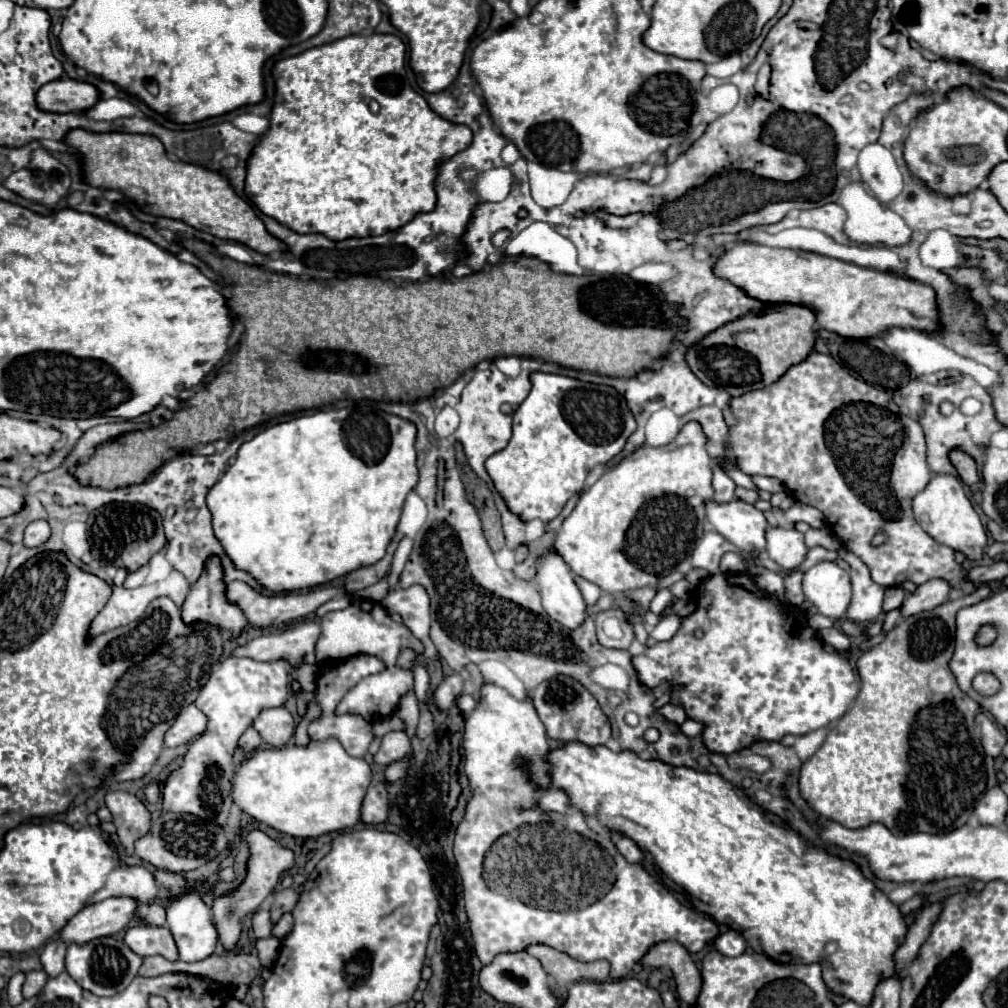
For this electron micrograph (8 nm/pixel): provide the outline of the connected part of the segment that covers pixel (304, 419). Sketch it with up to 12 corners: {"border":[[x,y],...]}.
{"border":[[369,404],[239,446],[217,540],[271,592],[379,562],[419,480]]}

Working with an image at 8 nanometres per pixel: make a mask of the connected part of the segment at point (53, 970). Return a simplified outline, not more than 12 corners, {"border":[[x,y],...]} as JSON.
{"border":[[47,942],[41,964],[51,978],[65,970],[67,942]]}

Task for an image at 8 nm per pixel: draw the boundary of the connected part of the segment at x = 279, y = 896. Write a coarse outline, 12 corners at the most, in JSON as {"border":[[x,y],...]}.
{"border":[[293,888],[275,892],[271,922],[295,908],[299,894]]}

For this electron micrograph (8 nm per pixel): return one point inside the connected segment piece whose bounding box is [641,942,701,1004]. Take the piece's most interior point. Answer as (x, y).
(672, 955)

